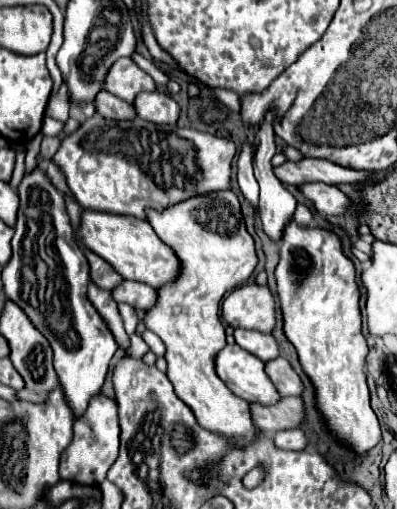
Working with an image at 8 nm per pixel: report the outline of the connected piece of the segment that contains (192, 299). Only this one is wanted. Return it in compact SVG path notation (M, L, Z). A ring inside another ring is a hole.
M223 190L195 196L163 212L151 210L147 216L157 236L177 252L181 276L179 282L159 288L159 304L147 312L143 324L165 342L167 376L197 422L205 430L225 436L229 448L245 450L259 438L261 430L255 428L249 402L237 398L215 372L215 358L227 346L225 328L217 318L219 302L227 292L247 284L259 262L255 240L243 222L239 198L231 190Z

